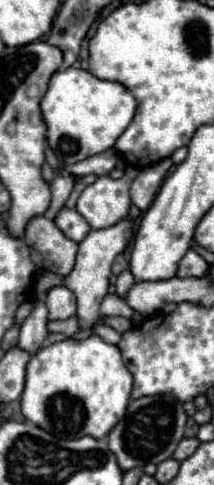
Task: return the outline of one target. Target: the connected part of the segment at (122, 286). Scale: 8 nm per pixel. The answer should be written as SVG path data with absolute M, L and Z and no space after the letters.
M123 270L123 272L117 276L117 282L115 282L115 286L117 286L117 294L123 296L123 294L133 286L133 282L135 282L133 274L131 274L129 270Z

